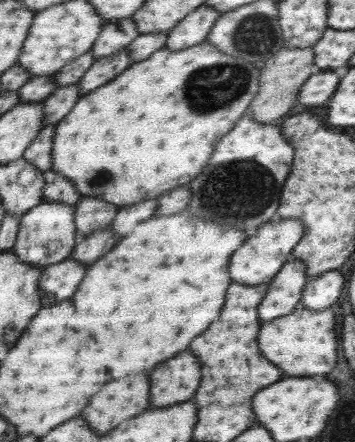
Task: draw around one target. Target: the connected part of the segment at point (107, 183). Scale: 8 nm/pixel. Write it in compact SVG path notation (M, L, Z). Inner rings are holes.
M208 40L184 50L168 50L164 46L164 48L155 50L146 60L132 63L124 72L116 75L114 80L110 80L104 86L84 94L76 101L72 110L54 126L53 148L50 154L51 172L70 180L81 198L82 196L92 196L92 198L110 202L110 204L120 206L120 208L130 206L130 204L138 204L138 202L148 200L148 198L154 200L162 192L168 192L176 186L192 182L192 178L196 178L202 172L202 168L212 157L212 150L214 150L214 146L220 141L220 138L223 138L224 134L232 130L232 127L236 125L236 122L244 113L249 112L250 101L258 91L258 83L260 83L260 69L254 66L254 61L248 62L248 60L242 60L242 58L230 58L230 56L226 56L226 53L218 52Z

